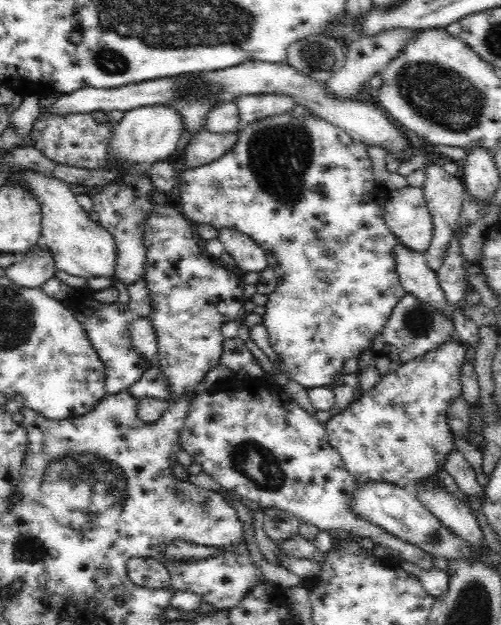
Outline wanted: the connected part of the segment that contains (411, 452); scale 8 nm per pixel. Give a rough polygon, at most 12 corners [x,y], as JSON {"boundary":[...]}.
{"boundary":[[457,333],[324,424],[357,483],[410,487],[455,448]]}

